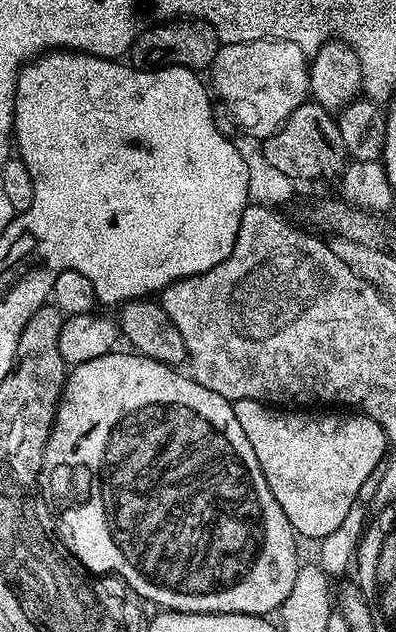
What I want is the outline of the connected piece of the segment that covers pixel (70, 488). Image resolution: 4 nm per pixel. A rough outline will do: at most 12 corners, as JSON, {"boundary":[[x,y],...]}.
{"boundary":[[70,368],[45,487],[88,572],[225,613],[297,539],[232,400]]}

